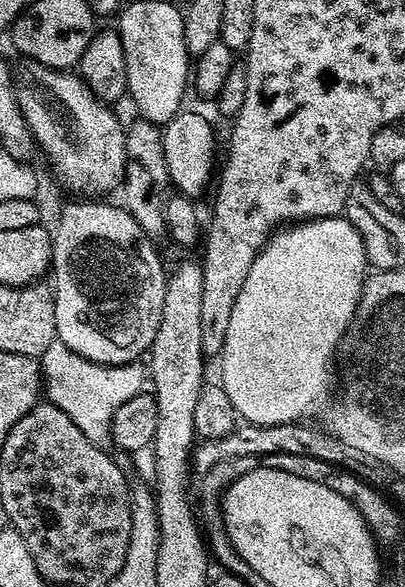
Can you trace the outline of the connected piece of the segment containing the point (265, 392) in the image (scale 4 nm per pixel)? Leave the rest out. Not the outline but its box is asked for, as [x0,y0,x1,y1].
[219,216,367,426]

